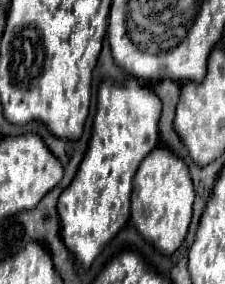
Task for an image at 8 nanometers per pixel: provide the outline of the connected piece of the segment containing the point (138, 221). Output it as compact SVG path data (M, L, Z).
M156 147L142 159L136 179L132 181L130 221L148 243L164 255L170 255L186 239L194 197L196 193L192 191L192 179L186 163L168 151L168 147Z

